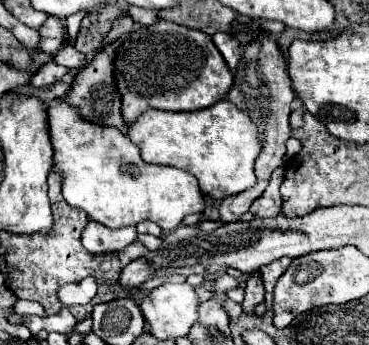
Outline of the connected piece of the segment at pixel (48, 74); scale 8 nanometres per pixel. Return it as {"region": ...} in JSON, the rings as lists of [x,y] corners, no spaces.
{"region":[[[49,61],[49,63],[41,65],[41,67],[33,73],[33,77],[31,77],[31,87],[47,87],[47,85],[59,81],[67,71],[69,71],[67,67],[61,67],[61,65],[57,65],[55,61]]]}

